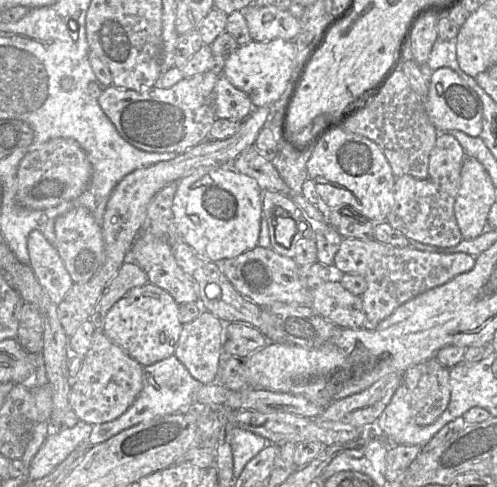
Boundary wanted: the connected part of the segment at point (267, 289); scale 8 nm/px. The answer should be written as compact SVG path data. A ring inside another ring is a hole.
M257 246L235 258L215 262L234 288L260 307L269 307L275 302L311 305L312 290L300 280L300 266L292 258L276 253L272 248Z

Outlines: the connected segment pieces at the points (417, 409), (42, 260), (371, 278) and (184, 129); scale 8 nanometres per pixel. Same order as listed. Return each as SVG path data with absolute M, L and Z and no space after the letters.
M435 358L408 368L403 383L411 396L411 414L420 426L434 423L451 399L450 369Z
M39 230L29 233L27 249L29 266L51 301L58 306L74 283L61 257Z
M343 238L340 248L335 255L334 265L337 270L344 274L358 274L365 278L367 289L361 295L364 305L364 327L374 330L384 319L389 317L399 306L433 288L446 284L454 277L469 272L473 269L476 257L466 253L431 253L419 251L414 248L399 248L390 244L383 244L377 240L363 241L352 238Z
M211 71L184 77L170 88L151 87L143 91L109 86L97 99L99 106L119 135L132 146L148 152L183 153L209 138L217 119L214 87L220 75Z

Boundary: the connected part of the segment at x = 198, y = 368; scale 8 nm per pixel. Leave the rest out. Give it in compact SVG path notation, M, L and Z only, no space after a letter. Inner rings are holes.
M207 310L192 322L182 325L179 341L174 352L177 359L186 367L191 376L203 385L217 381L224 352L225 323Z

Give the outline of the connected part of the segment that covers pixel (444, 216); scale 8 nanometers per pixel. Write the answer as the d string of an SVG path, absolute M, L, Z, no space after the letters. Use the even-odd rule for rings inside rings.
M439 133L429 156L428 176L416 179L408 175L396 178L394 205L388 224L408 239L440 248L454 247L462 238L454 215L454 203L460 187L460 173L466 155L450 133Z

